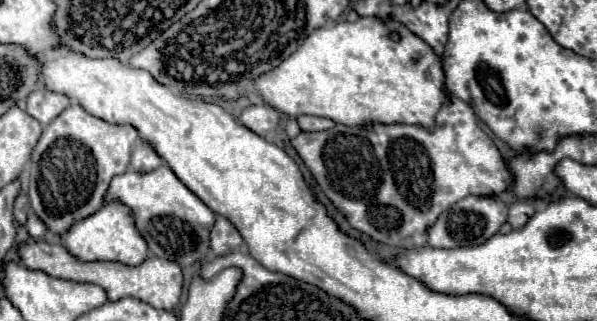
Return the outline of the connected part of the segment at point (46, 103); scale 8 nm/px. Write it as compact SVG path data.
M46 86L36 88L26 98L26 112L42 126L52 122L66 106L70 106L70 98L66 98L64 94L54 94L52 90L46 90Z

